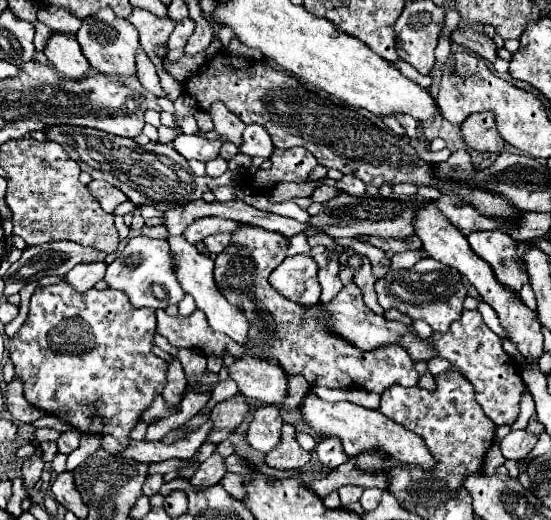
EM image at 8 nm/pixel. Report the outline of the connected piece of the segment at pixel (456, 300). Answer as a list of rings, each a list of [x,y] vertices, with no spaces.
[[[424,257],[410,269],[392,271],[386,277],[378,279],[376,293],[378,293],[378,303],[384,309],[398,309],[412,319],[422,319],[434,331],[440,333],[448,331],[450,323],[460,319],[460,313],[464,309],[464,299],[468,297],[468,289],[464,285],[462,275],[448,265],[440,265],[432,257]]]

